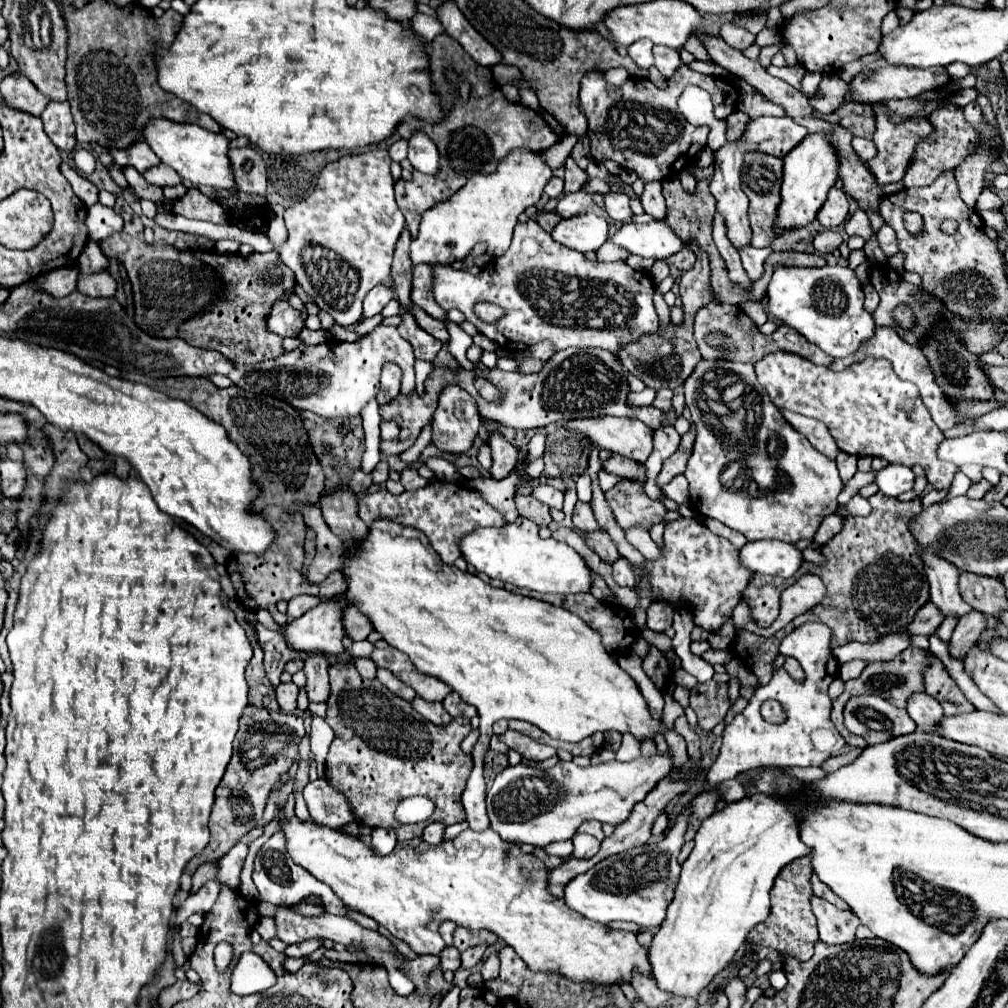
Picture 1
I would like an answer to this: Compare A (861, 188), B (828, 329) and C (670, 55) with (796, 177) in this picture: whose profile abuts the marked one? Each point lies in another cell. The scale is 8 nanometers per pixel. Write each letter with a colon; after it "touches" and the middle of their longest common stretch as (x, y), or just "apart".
A: touches (833, 147)
B: apart
C: apart

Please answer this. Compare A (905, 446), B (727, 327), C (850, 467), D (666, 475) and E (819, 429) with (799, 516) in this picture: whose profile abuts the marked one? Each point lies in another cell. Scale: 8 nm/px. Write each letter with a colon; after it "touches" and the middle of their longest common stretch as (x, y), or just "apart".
A: touches (765, 389)
B: touches (728, 360)
C: touches (838, 472)
D: touches (692, 447)
E: touches (805, 437)

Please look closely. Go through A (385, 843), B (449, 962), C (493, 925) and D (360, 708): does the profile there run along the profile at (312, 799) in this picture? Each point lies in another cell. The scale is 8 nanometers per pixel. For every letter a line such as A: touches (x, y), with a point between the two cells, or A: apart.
A: apart
B: apart
C: touches (324, 824)
D: touches (345, 795)

